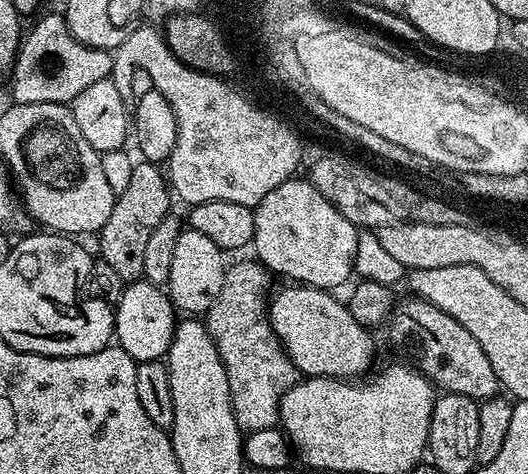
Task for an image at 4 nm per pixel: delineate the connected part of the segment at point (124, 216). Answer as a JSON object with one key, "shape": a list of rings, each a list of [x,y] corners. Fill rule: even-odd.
{"shape":[[[148,162],[134,163],[127,190],[117,193],[111,218],[107,218],[99,233],[100,259],[105,260],[107,266],[112,266],[115,274],[119,274],[119,278],[126,282],[142,279],[143,250],[147,247],[147,238],[151,238],[151,230],[159,226],[163,217],[170,215],[169,196],[171,200],[171,185],[166,173],[158,165]]]}

